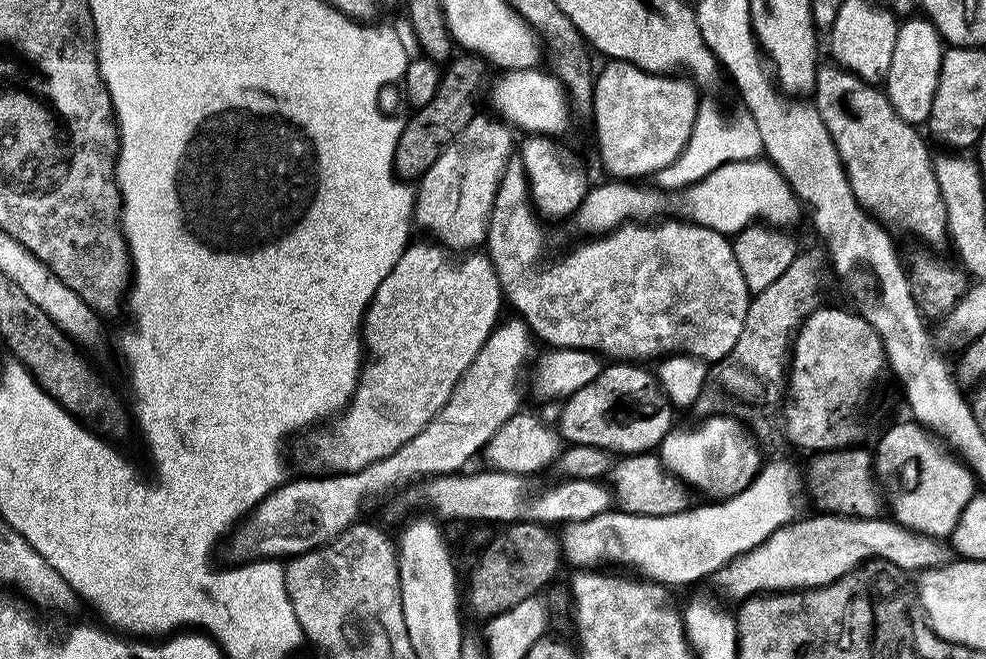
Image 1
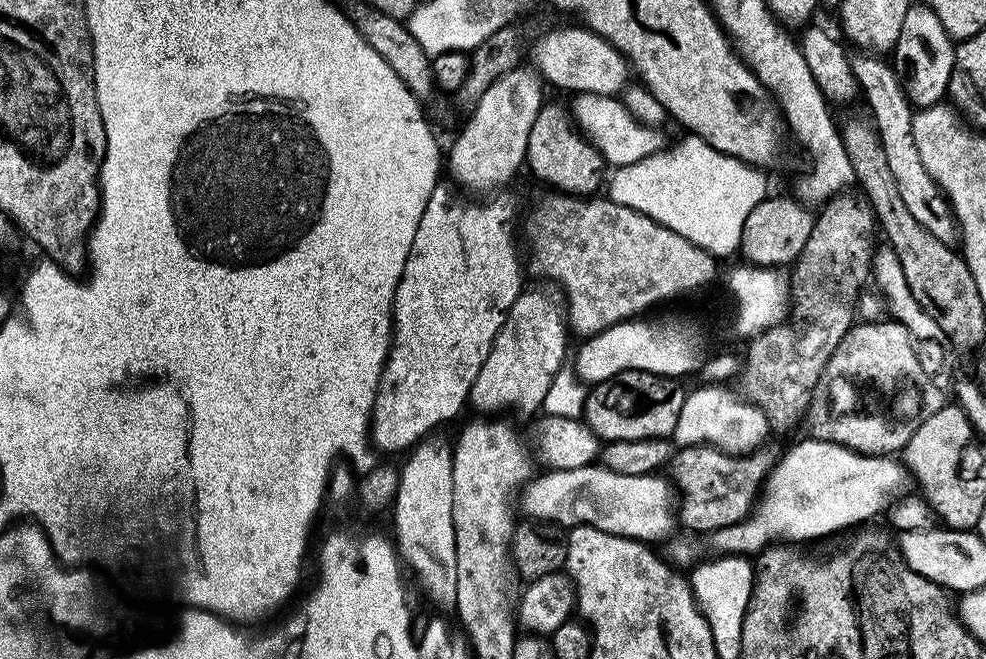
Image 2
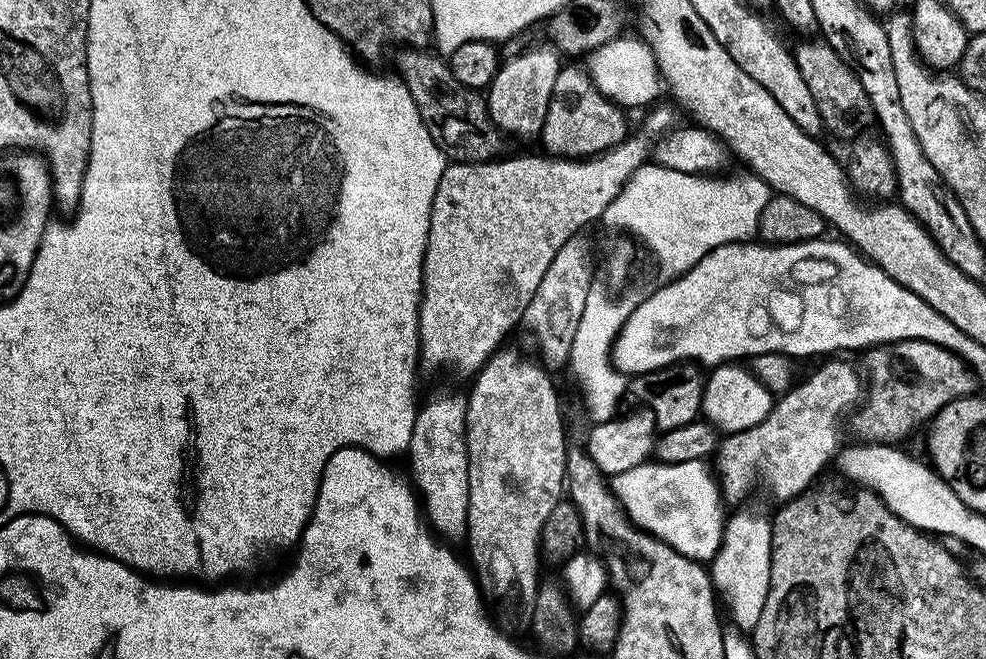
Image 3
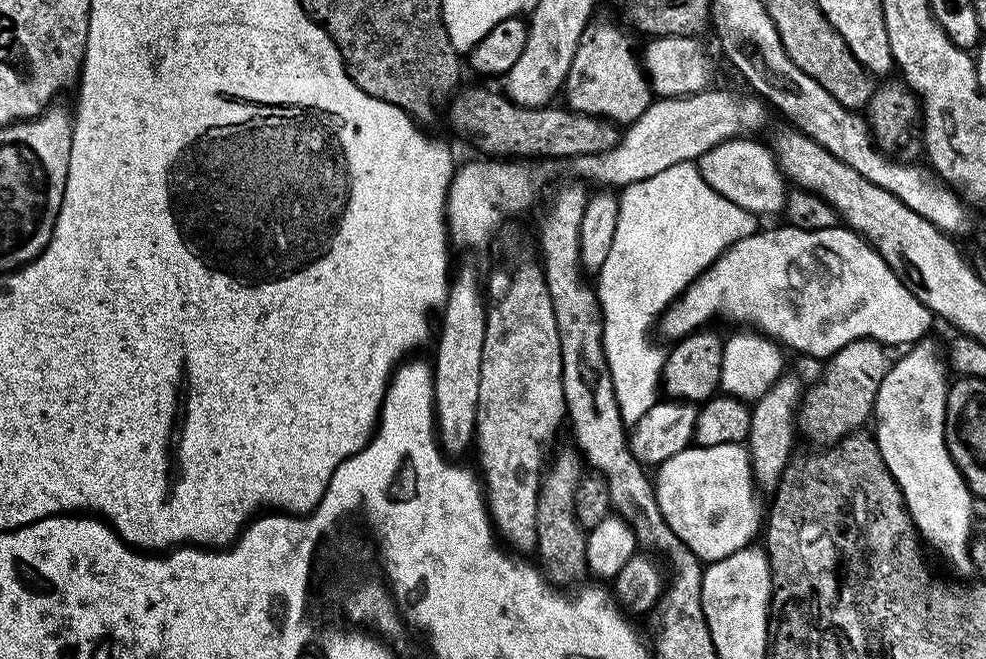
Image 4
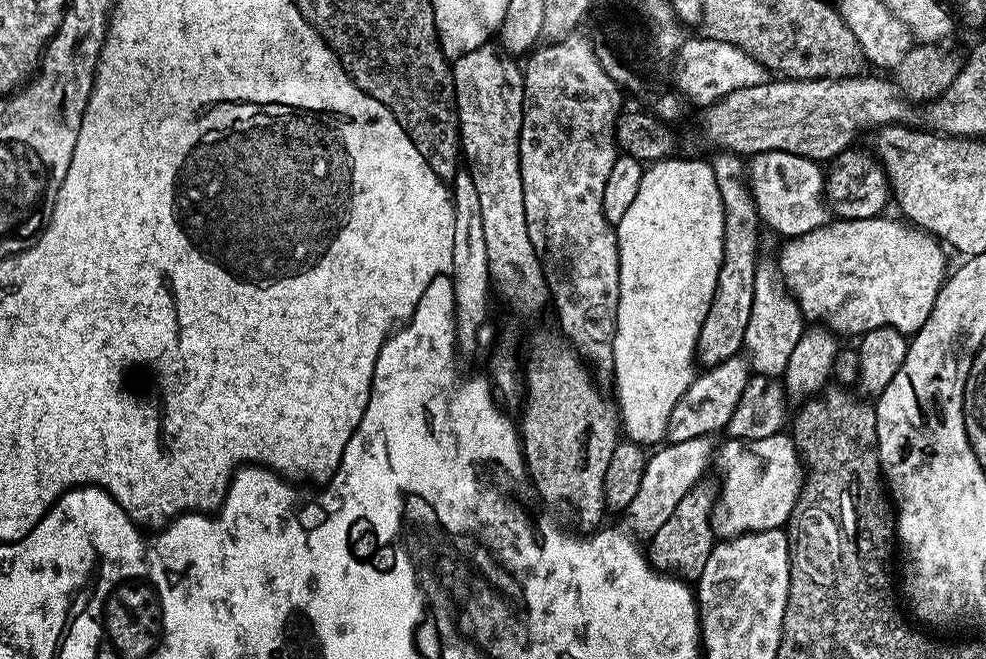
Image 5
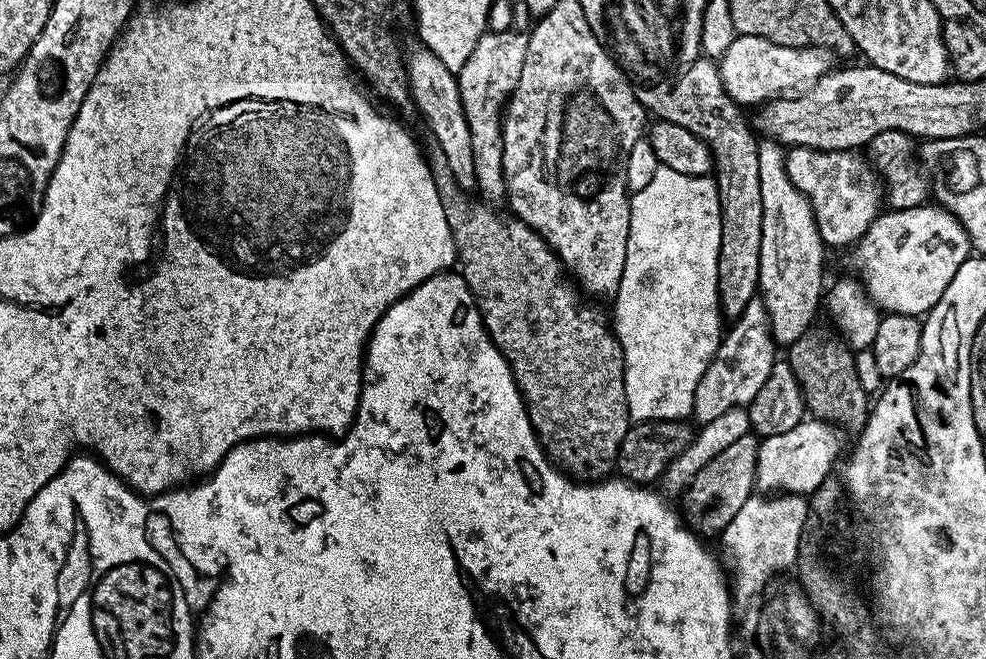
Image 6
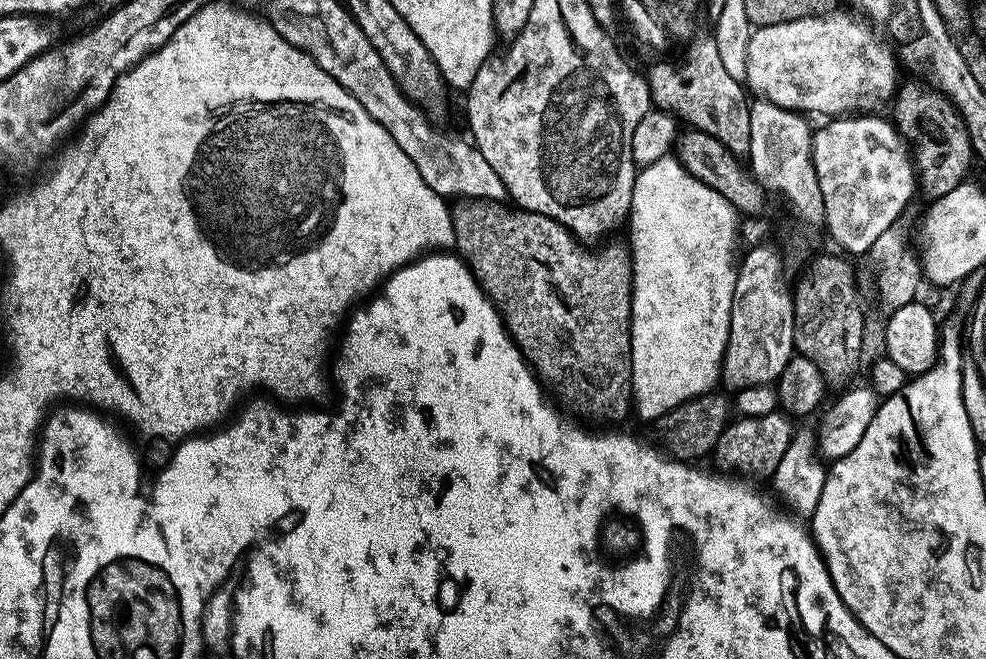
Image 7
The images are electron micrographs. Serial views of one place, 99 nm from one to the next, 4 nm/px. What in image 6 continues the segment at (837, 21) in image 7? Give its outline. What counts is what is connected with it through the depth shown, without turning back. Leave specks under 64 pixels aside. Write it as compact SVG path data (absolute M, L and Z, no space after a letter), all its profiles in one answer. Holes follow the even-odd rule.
M736 34L732 36L730 46L724 55L719 57L718 67L726 94L730 94L735 104L759 106L775 100L777 96L811 84L833 67L832 60L834 61L833 53L826 51L825 48L778 46L761 36Z

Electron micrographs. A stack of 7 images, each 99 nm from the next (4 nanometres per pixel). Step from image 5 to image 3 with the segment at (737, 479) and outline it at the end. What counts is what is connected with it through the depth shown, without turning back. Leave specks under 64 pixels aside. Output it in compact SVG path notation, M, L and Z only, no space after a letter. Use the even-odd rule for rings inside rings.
M705 461L677 464L645 462L634 466L634 470L613 475L610 487L625 516L636 527L657 536L678 550L678 554L701 562L711 561L716 555L720 539L724 537L726 511L717 477Z

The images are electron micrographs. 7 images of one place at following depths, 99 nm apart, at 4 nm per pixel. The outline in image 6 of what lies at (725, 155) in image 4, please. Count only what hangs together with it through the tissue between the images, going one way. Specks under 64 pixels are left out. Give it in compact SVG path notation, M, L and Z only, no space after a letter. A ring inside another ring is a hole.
M788 148L784 158L784 169L790 182L794 182L797 190L808 197L820 236L825 245L831 247L832 244L836 248L842 247L843 244L855 245L856 241L864 237L868 227L876 221L882 208L881 185L870 175L865 161L860 161L856 156L859 155L852 152L819 152L813 148Z

